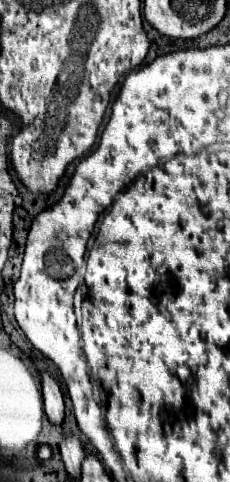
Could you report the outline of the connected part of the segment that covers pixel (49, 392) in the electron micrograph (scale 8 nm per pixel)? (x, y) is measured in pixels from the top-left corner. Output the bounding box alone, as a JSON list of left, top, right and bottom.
[42,372,64,426]

